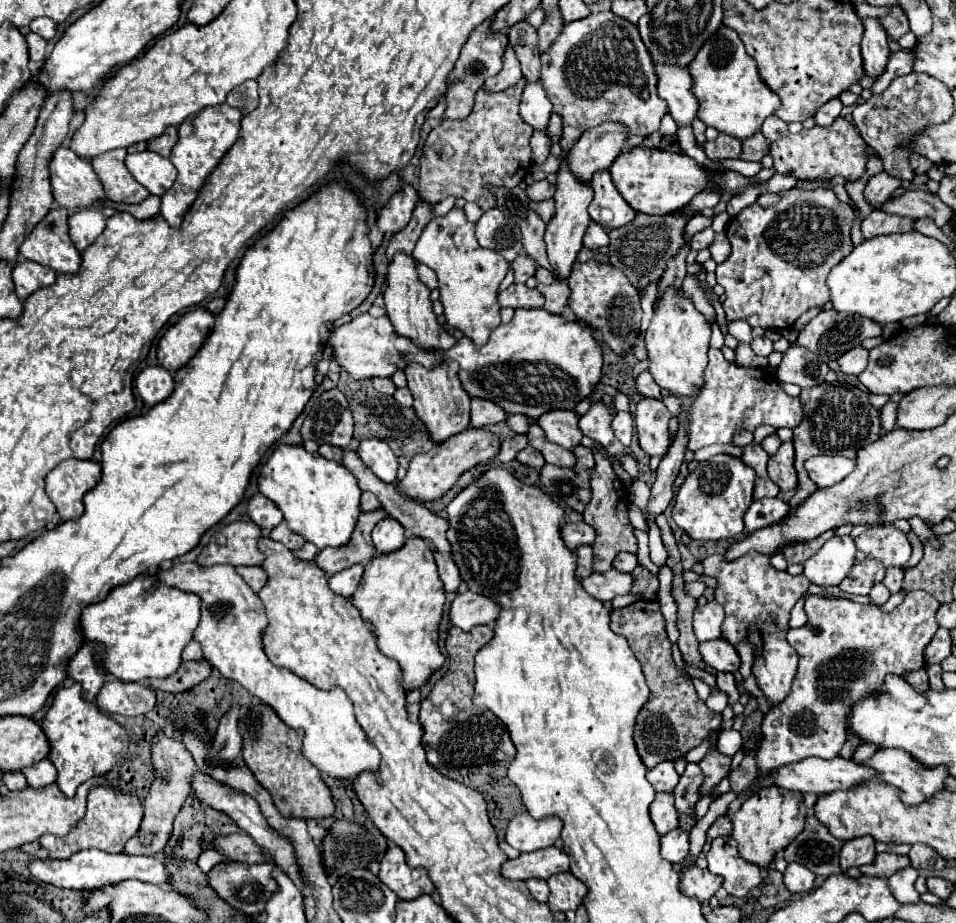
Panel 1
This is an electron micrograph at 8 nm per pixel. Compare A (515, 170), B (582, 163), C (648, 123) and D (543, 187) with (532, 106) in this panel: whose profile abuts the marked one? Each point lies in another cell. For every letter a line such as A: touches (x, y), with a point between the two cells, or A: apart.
A: touches (519, 108)
B: apart
C: touches (546, 95)
D: apart

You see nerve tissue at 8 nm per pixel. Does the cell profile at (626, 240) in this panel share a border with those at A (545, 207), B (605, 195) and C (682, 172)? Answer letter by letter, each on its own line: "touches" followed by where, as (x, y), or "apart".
A: apart
B: touches (625, 224)
C: touches (658, 214)

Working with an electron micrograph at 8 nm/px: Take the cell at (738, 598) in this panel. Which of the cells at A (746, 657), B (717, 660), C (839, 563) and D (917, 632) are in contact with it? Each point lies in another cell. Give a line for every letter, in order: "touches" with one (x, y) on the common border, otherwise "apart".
A: touches (753, 650)
B: touches (728, 641)
C: touches (807, 578)
D: touches (796, 669)

